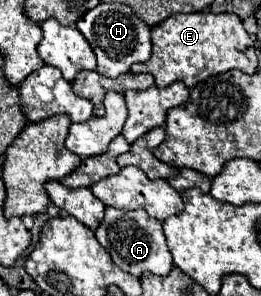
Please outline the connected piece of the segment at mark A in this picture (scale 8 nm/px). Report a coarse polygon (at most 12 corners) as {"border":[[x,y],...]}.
{"border":[[106,208],[98,242],[128,274],[170,274],[162,222]]}

